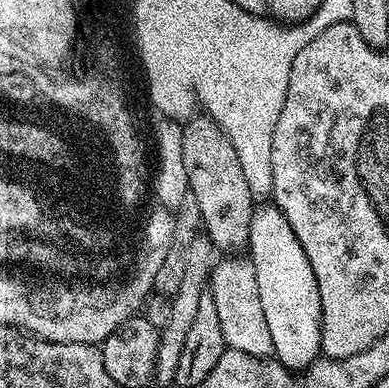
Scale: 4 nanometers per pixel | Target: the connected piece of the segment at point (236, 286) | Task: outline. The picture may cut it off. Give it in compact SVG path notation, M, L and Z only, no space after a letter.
M241 255L218 260L212 269L211 281L215 311L219 311L219 327L223 327L226 346L235 351L243 351L247 355L272 358L274 351L271 330L267 328L267 315L263 315L263 303L259 303L259 283L255 279L252 260Z

